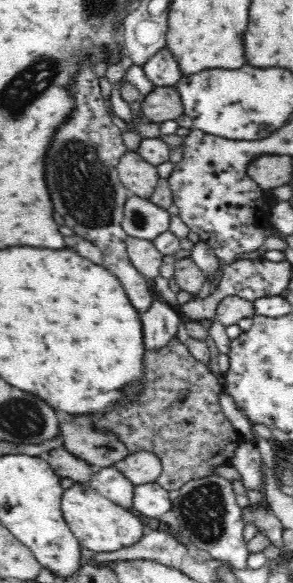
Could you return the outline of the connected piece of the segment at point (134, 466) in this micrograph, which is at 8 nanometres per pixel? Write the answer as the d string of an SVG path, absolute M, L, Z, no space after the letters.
M142 450L132 452L115 466L132 481L135 486L156 482L162 473L162 460L154 452Z

